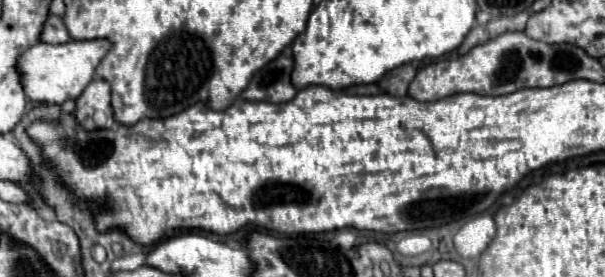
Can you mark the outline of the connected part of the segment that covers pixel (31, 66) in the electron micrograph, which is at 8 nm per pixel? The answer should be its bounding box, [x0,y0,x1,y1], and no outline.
[17,41,109,105]

